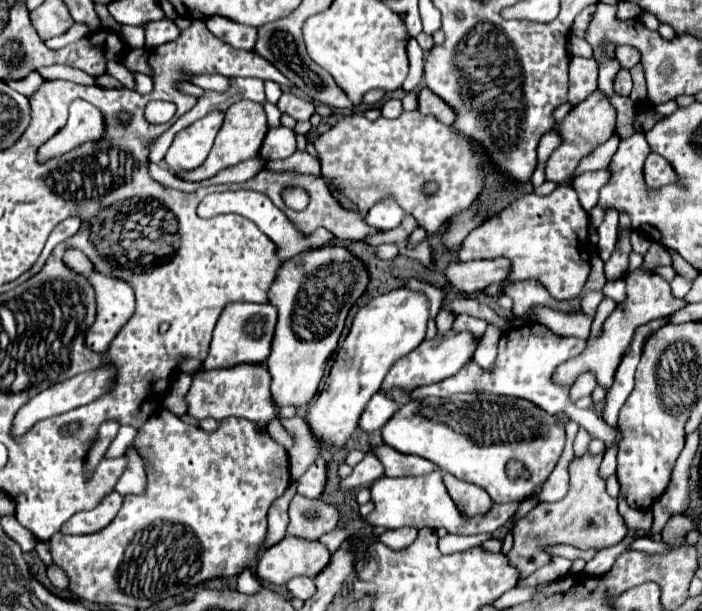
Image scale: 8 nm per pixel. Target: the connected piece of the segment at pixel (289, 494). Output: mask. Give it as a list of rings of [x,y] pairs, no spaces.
[[[292,480],[290,486],[286,488],[286,492],[278,500],[274,500],[274,504],[270,506],[270,512],[268,512],[268,538],[266,538],[264,548],[270,548],[272,544],[278,544],[286,536],[288,504],[294,496],[296,496],[296,488],[294,488],[294,480]]]

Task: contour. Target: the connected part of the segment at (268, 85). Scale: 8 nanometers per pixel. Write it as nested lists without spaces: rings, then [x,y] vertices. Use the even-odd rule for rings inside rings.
[[[264,82],[264,92],[266,92],[266,102],[276,104],[282,94],[282,88],[276,82]]]

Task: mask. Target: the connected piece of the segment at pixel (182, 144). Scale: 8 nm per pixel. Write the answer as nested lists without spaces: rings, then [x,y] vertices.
[[[212,112],[208,116],[204,116],[202,120],[194,122],[192,126],[180,130],[174,140],[172,146],[166,152],[166,164],[168,168],[180,172],[180,170],[194,170],[196,166],[200,166],[206,156],[210,154],[212,142],[216,138],[216,132],[220,130],[224,120],[224,114],[220,112]]]

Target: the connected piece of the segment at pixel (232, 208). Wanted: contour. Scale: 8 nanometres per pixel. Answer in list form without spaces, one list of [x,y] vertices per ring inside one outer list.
[[[236,190],[236,192],[222,192],[222,194],[210,194],[206,196],[200,206],[198,206],[198,216],[202,218],[214,218],[218,214],[228,214],[228,212],[236,212],[240,216],[246,216],[250,218],[270,240],[274,240],[276,245],[276,255],[279,259],[285,261],[293,258],[302,250],[310,248],[310,246],[322,246],[322,244],[328,244],[334,240],[334,234],[328,232],[326,228],[318,228],[316,232],[312,232],[308,238],[298,232],[298,228],[294,228],[294,224],[268,200],[268,196],[264,194],[258,194],[258,192],[252,192],[252,190]]]

